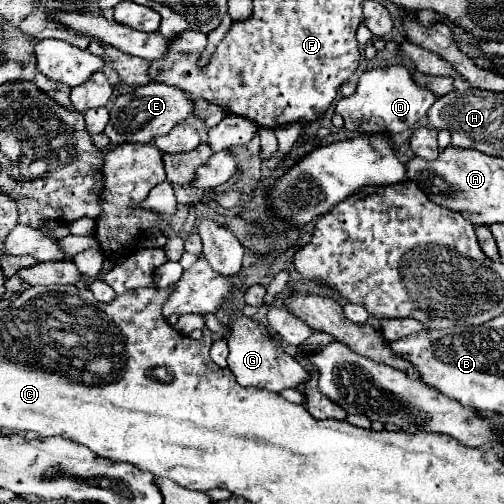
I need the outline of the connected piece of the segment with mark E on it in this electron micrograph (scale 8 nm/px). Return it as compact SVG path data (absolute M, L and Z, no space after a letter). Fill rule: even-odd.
M148 82L142 88L128 90L120 94L110 110L110 120L104 128L104 134L114 144L122 142L150 142L156 136L168 134L176 124L184 122L188 116L196 112L196 104L192 98L188 98L186 92L182 92L176 86L160 84L160 82Z

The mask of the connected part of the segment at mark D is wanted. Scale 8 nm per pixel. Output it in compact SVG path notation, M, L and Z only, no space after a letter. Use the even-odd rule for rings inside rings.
M378 66L360 76L356 92L348 98L340 98L334 112L344 118L346 130L356 130L362 134L392 134L404 132L418 124L434 102L436 96L424 88L418 88L410 70L404 66Z

